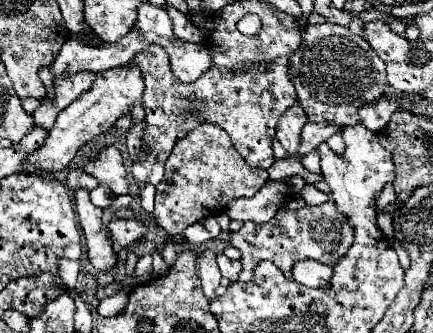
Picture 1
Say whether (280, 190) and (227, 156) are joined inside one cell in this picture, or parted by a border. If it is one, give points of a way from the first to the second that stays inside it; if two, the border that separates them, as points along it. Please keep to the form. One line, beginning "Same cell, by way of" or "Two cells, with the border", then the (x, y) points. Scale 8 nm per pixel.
Two cells, with the border (224, 213), (226, 210), (226, 206), (228, 206), (228, 203), (230, 201), (238, 198), (255, 196), (270, 181)

